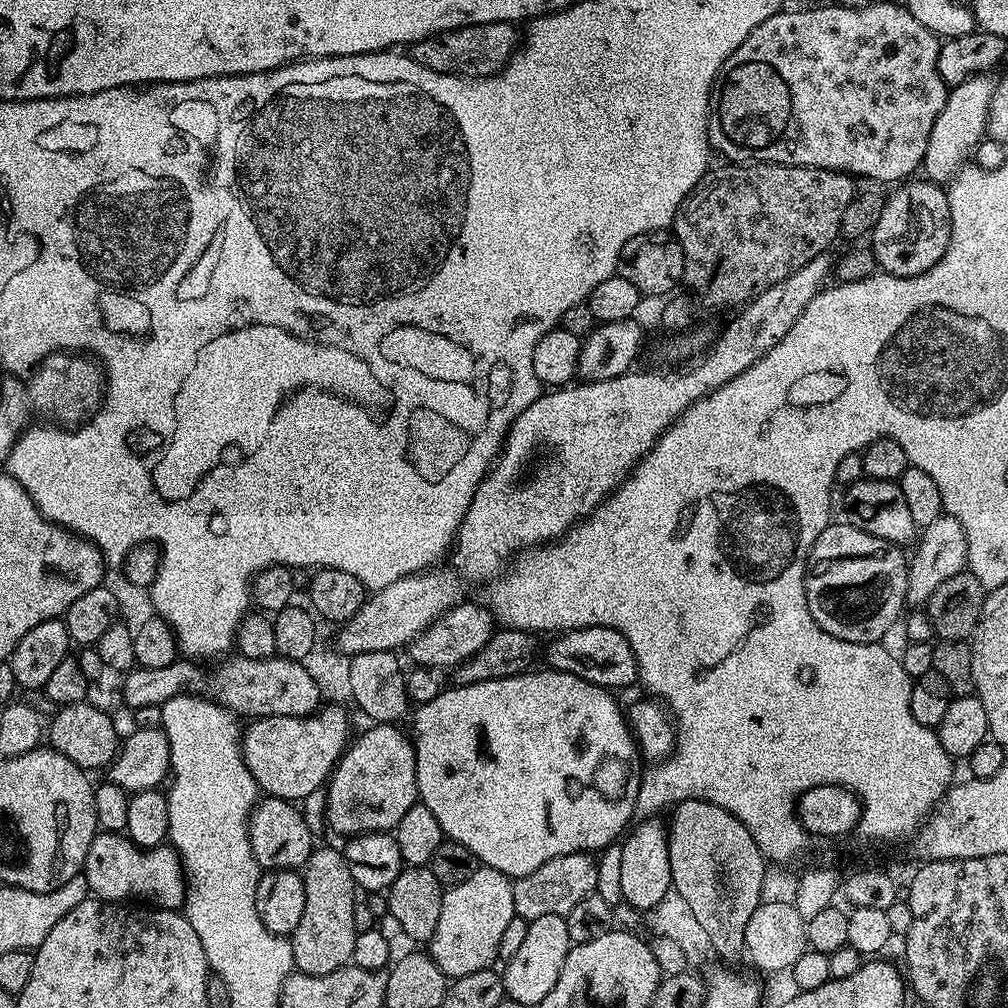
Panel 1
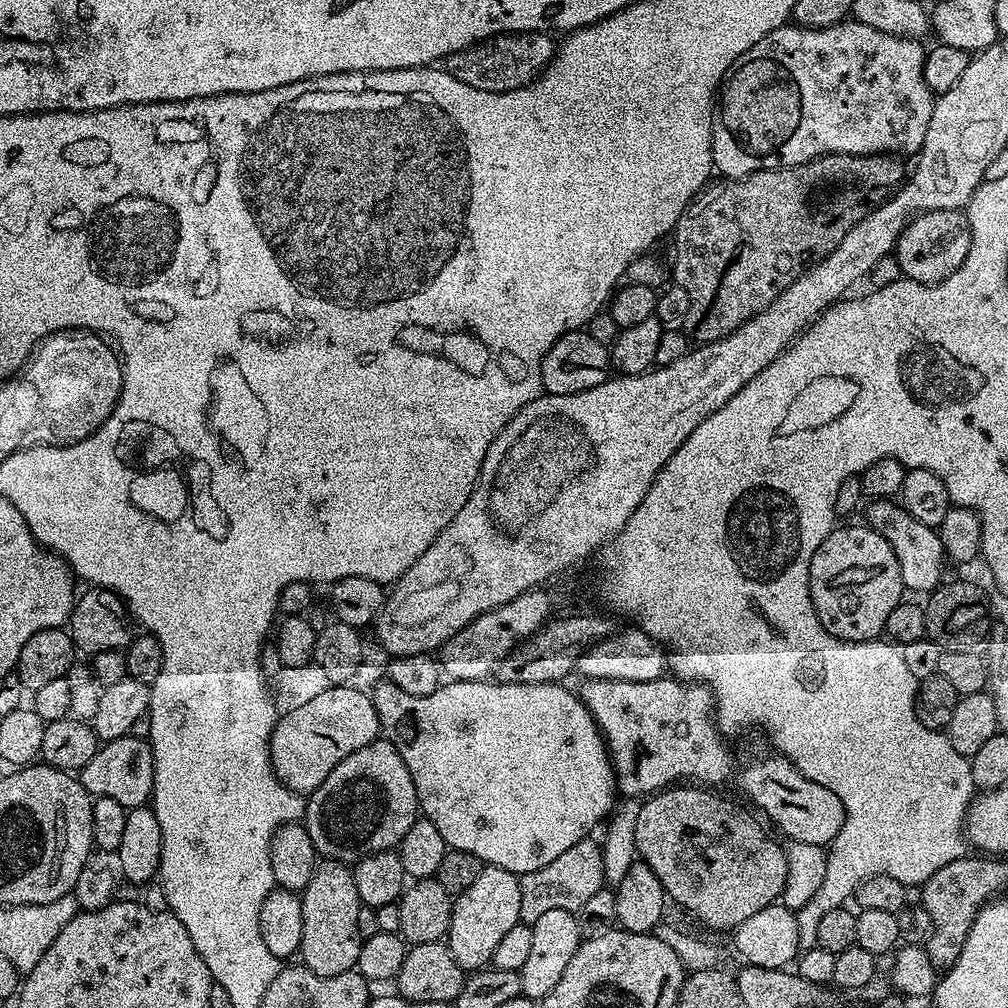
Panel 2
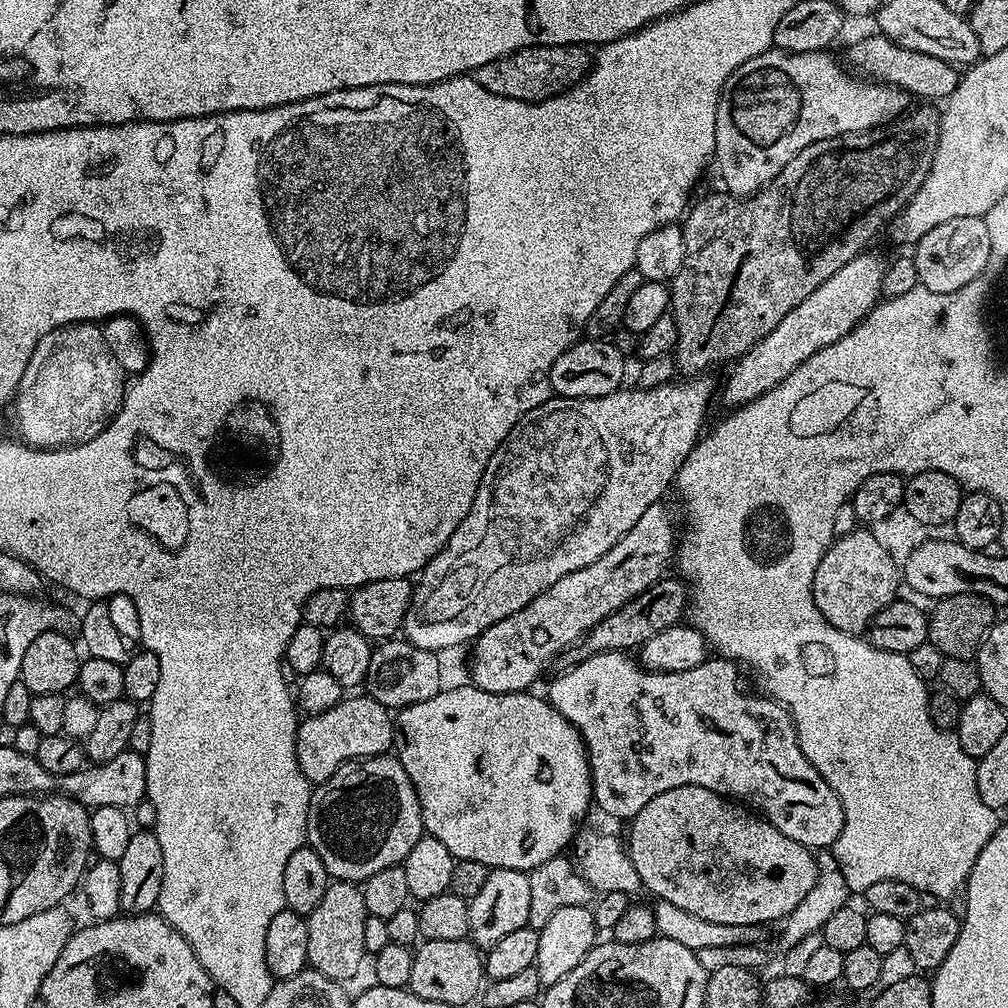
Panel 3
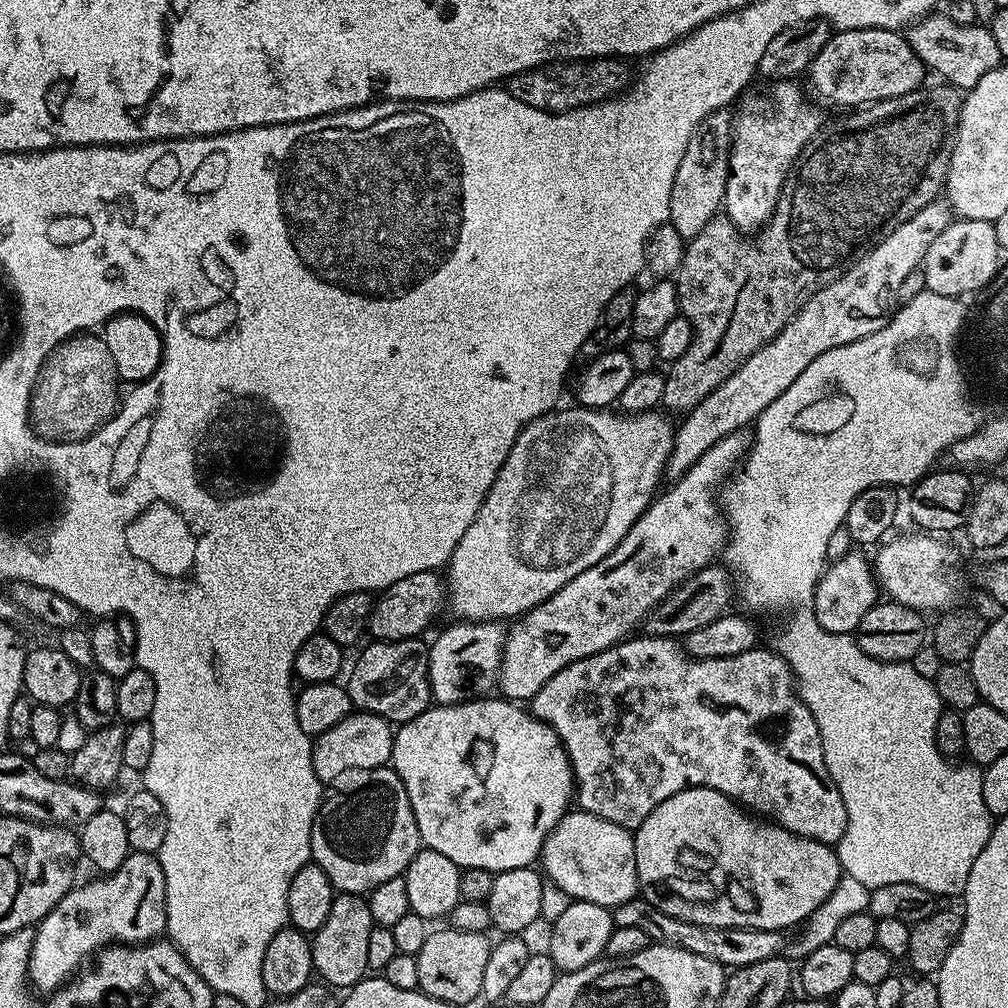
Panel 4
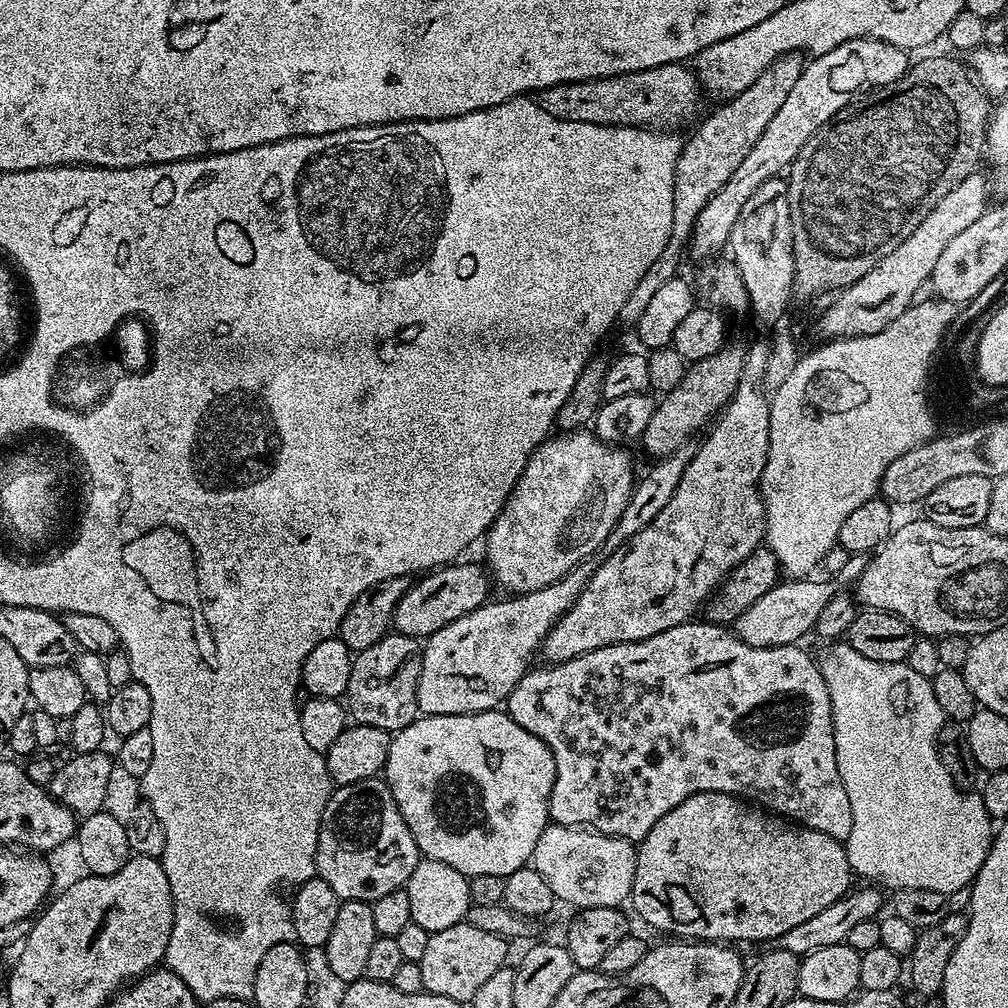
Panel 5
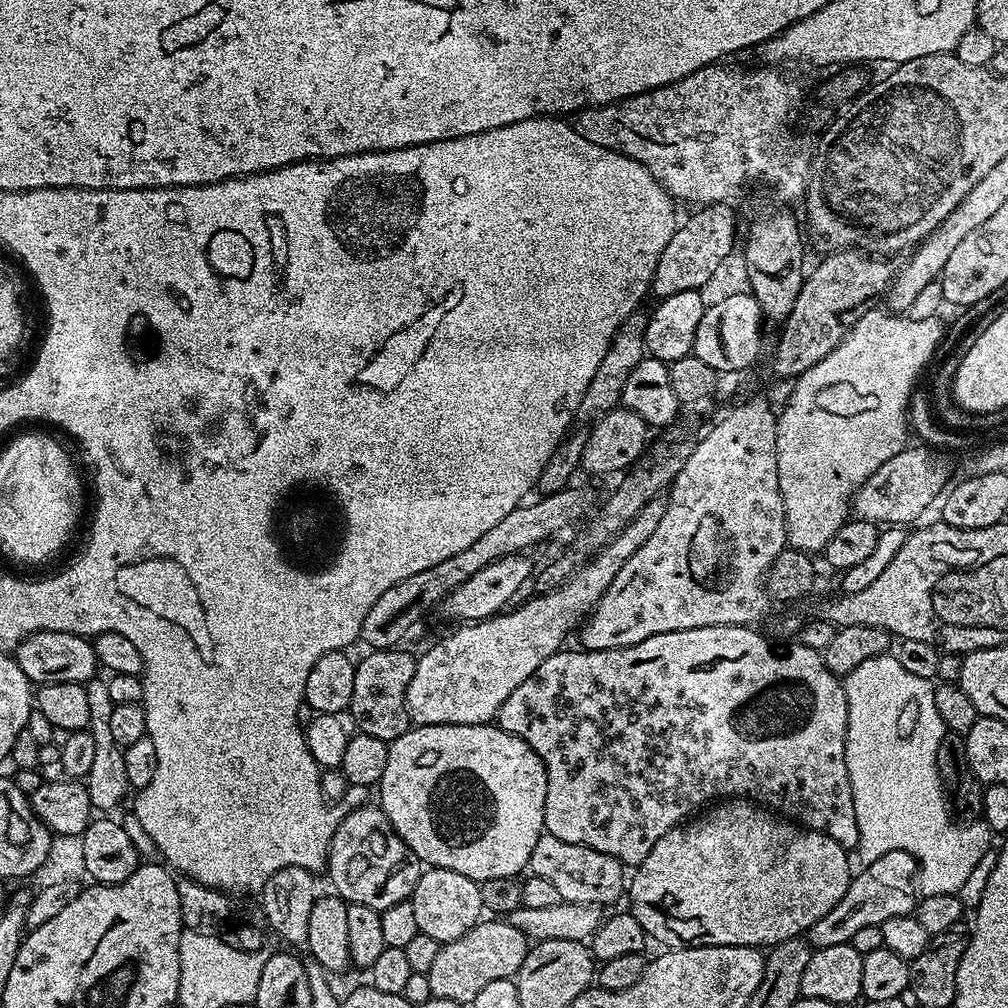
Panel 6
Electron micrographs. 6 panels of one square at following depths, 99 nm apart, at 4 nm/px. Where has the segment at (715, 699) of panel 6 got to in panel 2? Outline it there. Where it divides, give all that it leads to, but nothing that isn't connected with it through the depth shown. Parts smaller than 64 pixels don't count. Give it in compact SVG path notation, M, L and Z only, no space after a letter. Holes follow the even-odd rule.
M661 678L654 682L622 682L621 680L584 680L578 688L580 700L590 710L594 722L600 728L600 735L608 746L608 756L612 760L612 771L616 773L616 787L619 795L624 798L647 798L657 792L663 792L669 786L679 785L681 782L695 782L700 786L720 786L732 776L732 756L728 753L729 741L725 739L716 726L714 715L714 697L712 689L695 682L685 682L679 678ZM771 755L760 756L741 770L741 790L789 836L789 841L828 846L842 829L844 820L844 807L838 794L826 790L826 786L818 786L818 782L810 782L784 756Z

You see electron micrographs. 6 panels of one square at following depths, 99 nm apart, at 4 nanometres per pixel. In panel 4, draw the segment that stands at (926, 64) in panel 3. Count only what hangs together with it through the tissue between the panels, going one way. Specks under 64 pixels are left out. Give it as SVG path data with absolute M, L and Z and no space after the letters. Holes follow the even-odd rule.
M848 28L835 31L826 46L815 56L808 71L810 86L813 92L824 102L856 108L889 100L891 97L901 97L925 85L928 70L918 58L907 37L897 29L890 28Z

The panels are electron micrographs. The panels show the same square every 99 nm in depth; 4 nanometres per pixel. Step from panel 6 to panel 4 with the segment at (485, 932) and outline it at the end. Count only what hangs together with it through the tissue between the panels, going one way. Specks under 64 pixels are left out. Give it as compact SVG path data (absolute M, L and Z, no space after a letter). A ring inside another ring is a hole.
M444 926L441 932L429 931L422 950L415 957L418 962L419 991L430 998L450 1002L453 1006L477 999L482 990L482 974L486 971L486 962L493 946L493 941L487 938L483 932L467 933L464 929L451 926Z

